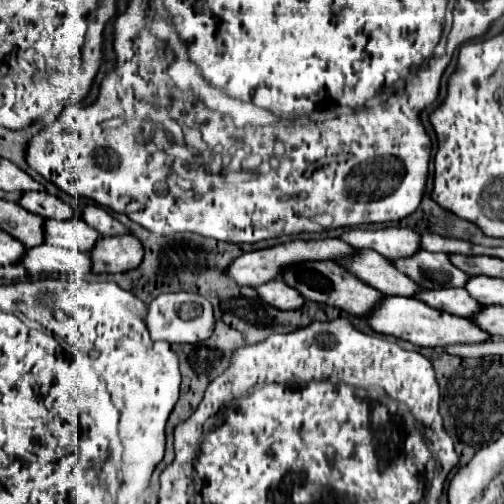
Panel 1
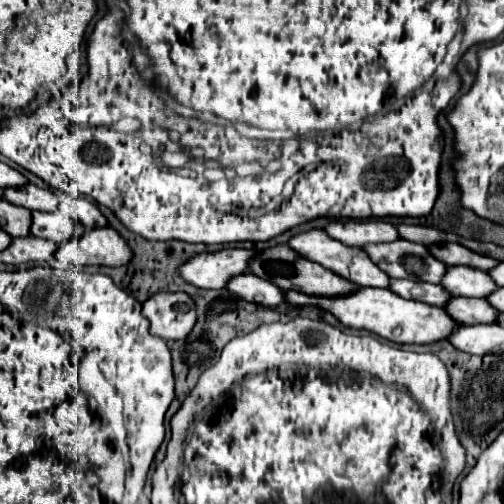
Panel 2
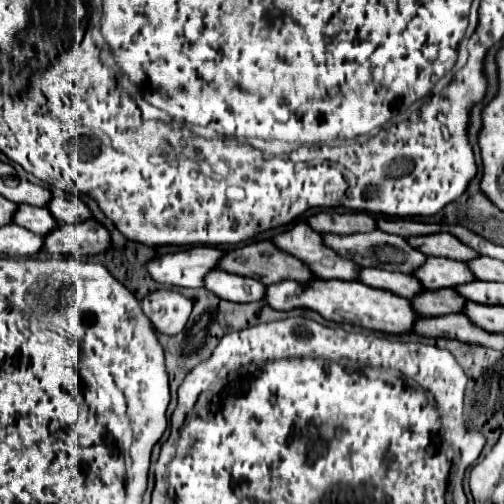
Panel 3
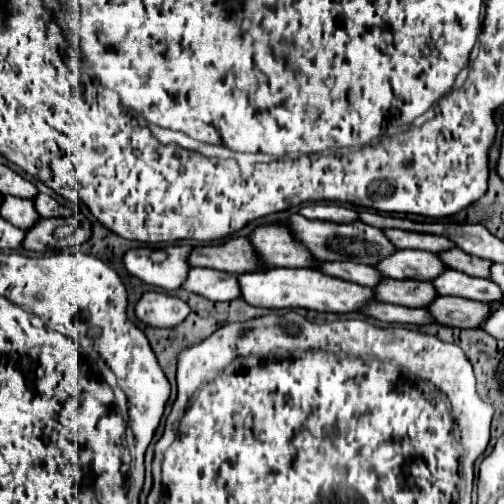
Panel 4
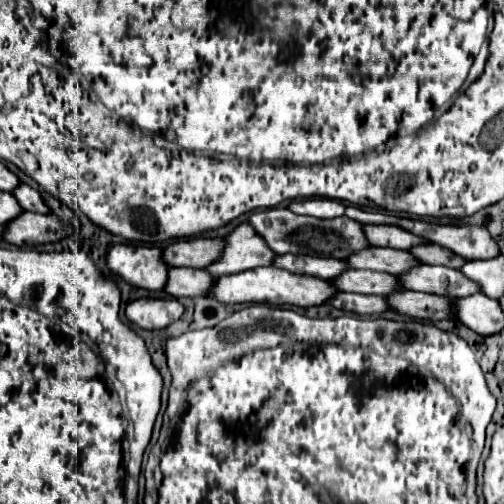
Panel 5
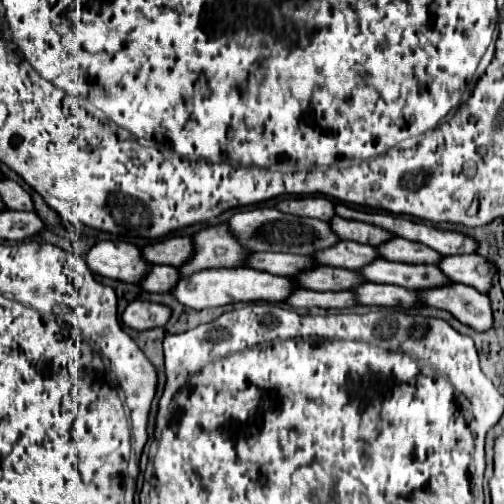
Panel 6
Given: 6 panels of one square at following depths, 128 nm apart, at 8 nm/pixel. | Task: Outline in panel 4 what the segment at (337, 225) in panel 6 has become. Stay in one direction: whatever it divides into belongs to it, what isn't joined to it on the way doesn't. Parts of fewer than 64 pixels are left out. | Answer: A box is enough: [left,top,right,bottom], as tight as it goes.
[384,230,456,254]

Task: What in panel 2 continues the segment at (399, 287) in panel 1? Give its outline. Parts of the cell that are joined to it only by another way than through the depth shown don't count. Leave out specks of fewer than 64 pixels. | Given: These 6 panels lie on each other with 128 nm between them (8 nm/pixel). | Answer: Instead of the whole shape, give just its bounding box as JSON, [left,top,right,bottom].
[288,230,390,288]

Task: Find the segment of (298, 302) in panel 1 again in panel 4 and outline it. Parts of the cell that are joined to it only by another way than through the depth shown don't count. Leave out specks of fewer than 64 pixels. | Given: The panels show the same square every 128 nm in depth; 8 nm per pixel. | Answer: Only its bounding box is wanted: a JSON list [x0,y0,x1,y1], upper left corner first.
[182,268,240,300]

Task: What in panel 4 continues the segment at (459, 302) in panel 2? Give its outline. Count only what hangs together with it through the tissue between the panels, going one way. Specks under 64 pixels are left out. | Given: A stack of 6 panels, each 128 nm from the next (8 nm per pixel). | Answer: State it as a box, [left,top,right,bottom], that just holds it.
[374,278,438,308]

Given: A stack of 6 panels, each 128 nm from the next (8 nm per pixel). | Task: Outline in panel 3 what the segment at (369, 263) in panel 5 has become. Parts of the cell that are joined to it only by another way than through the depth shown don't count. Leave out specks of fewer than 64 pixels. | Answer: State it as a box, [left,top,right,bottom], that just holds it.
[416,258,476,290]

